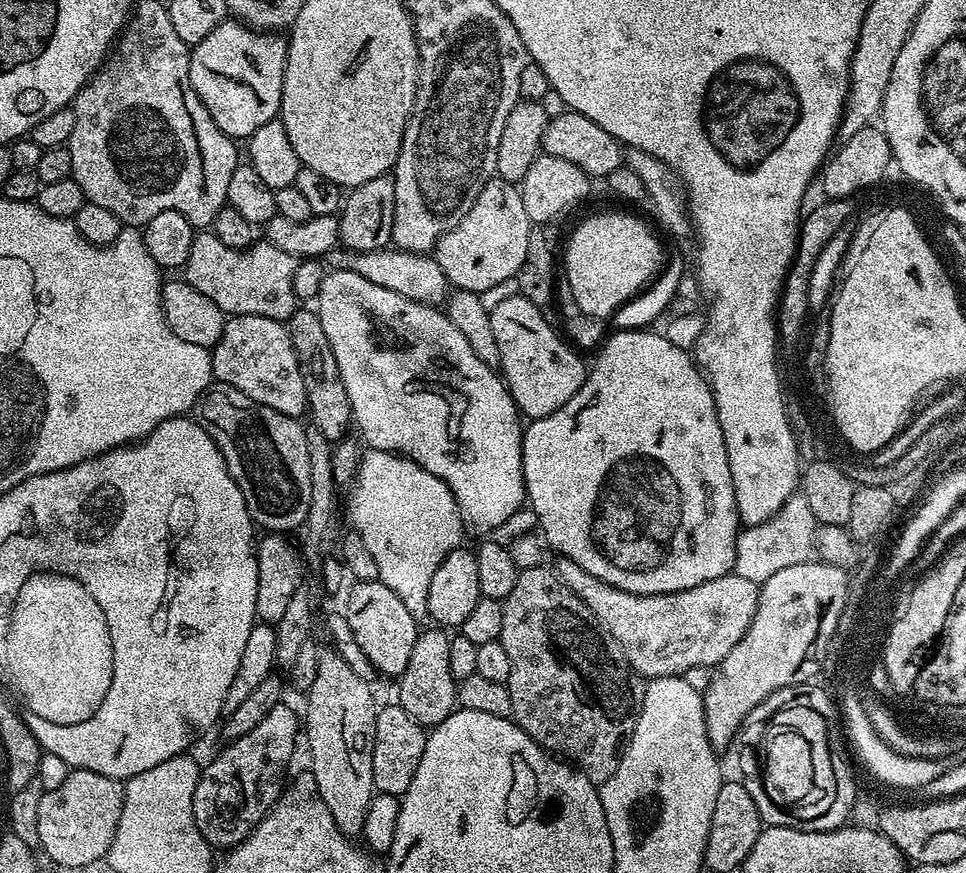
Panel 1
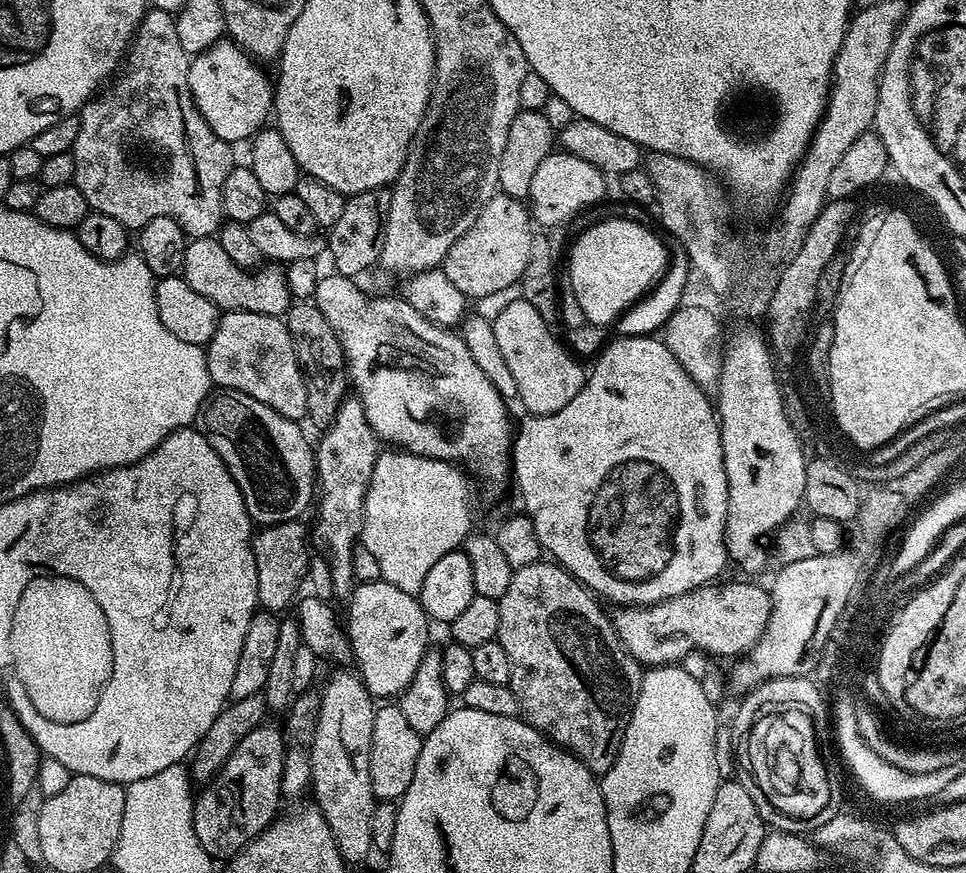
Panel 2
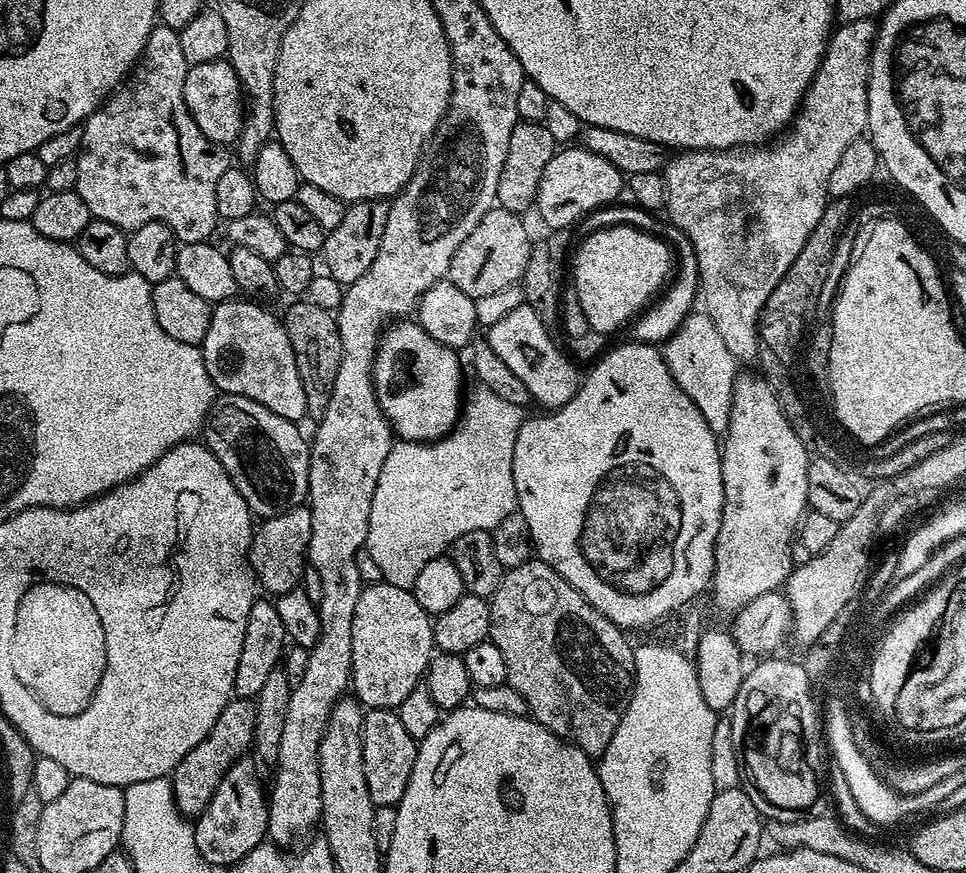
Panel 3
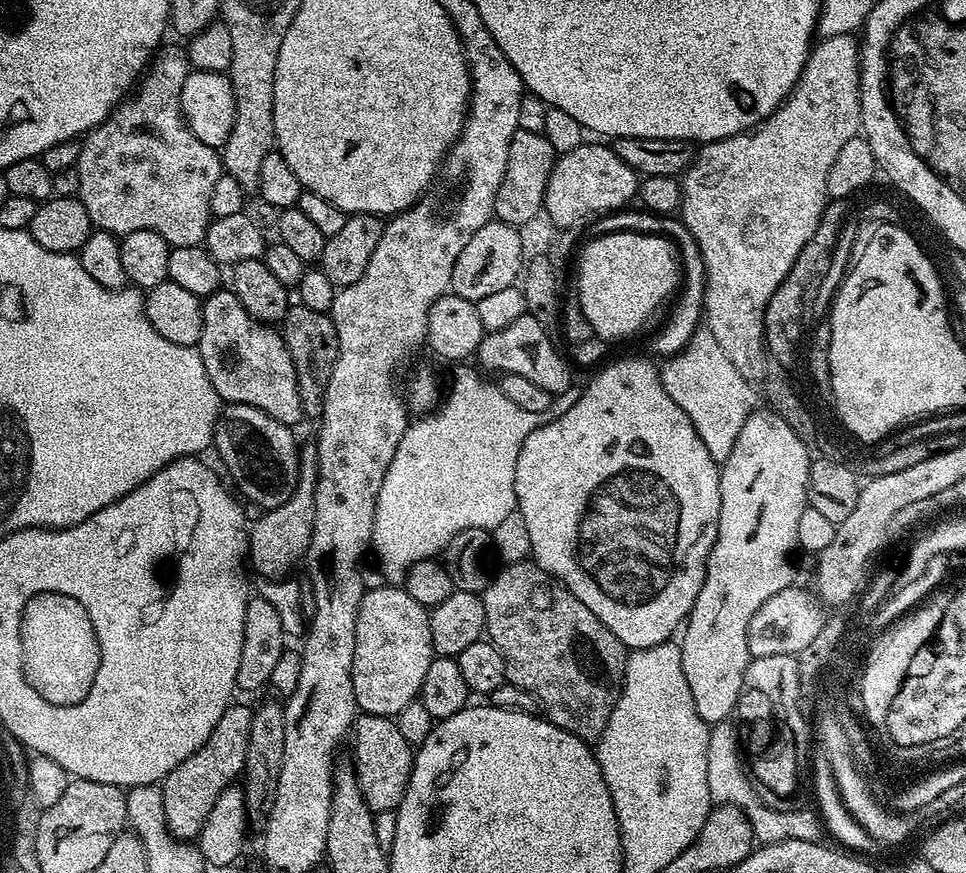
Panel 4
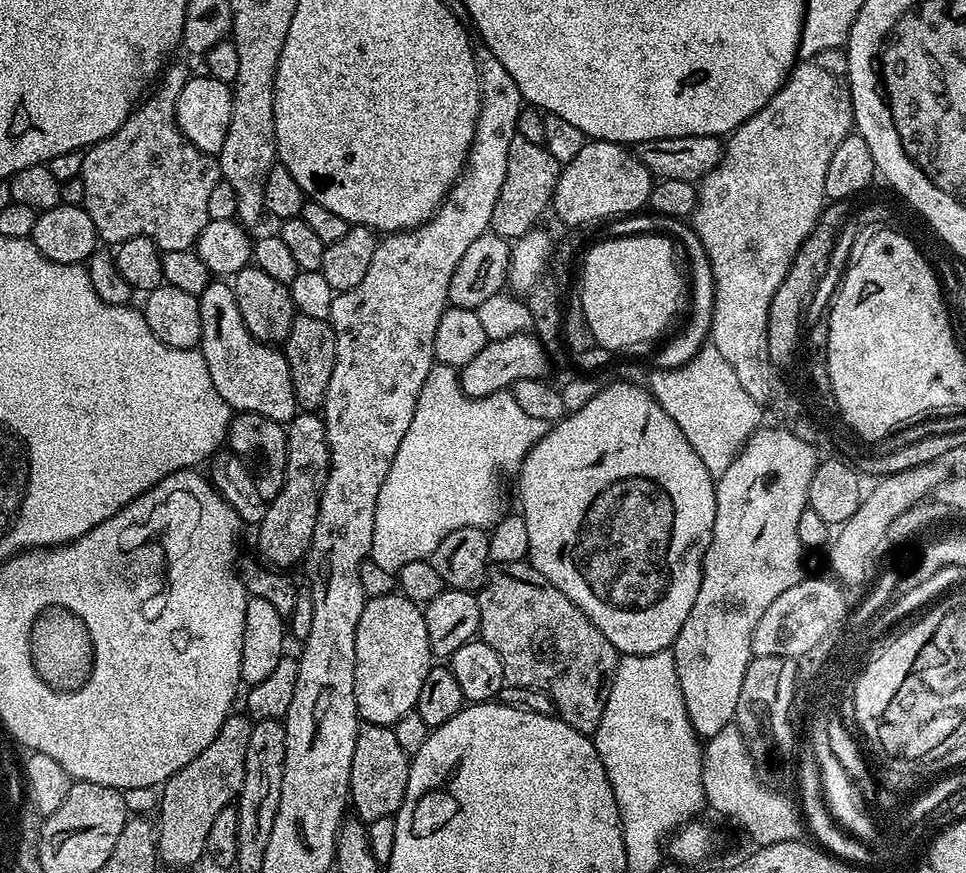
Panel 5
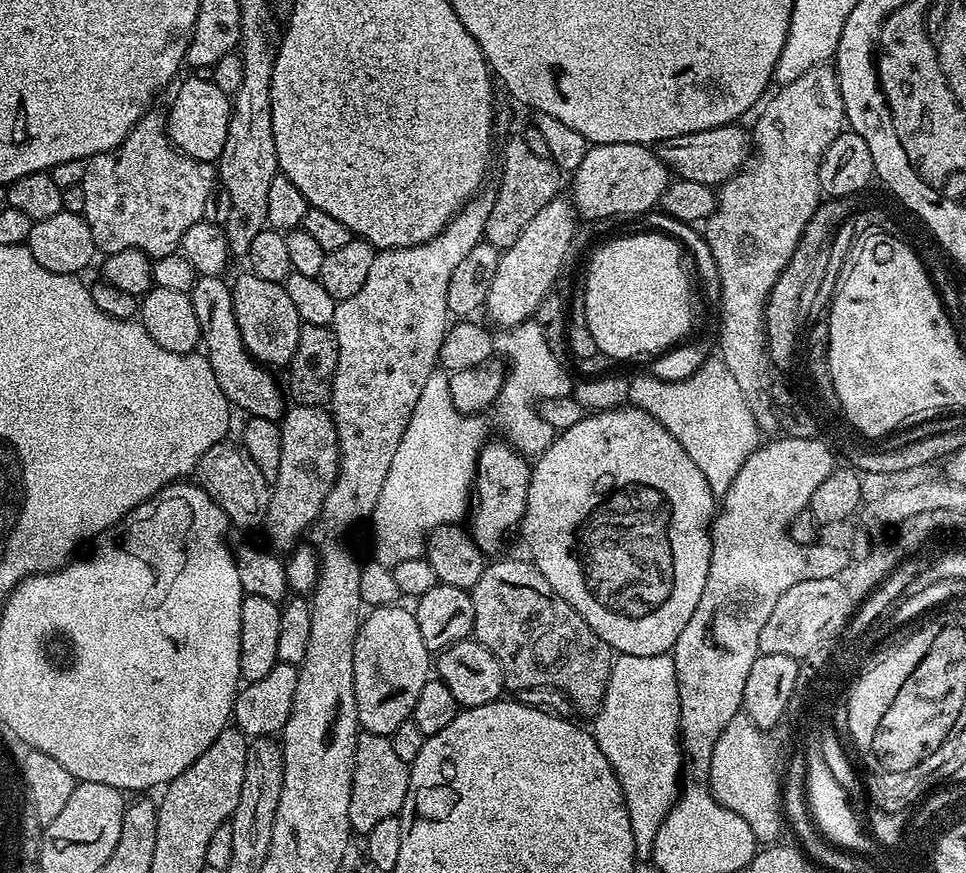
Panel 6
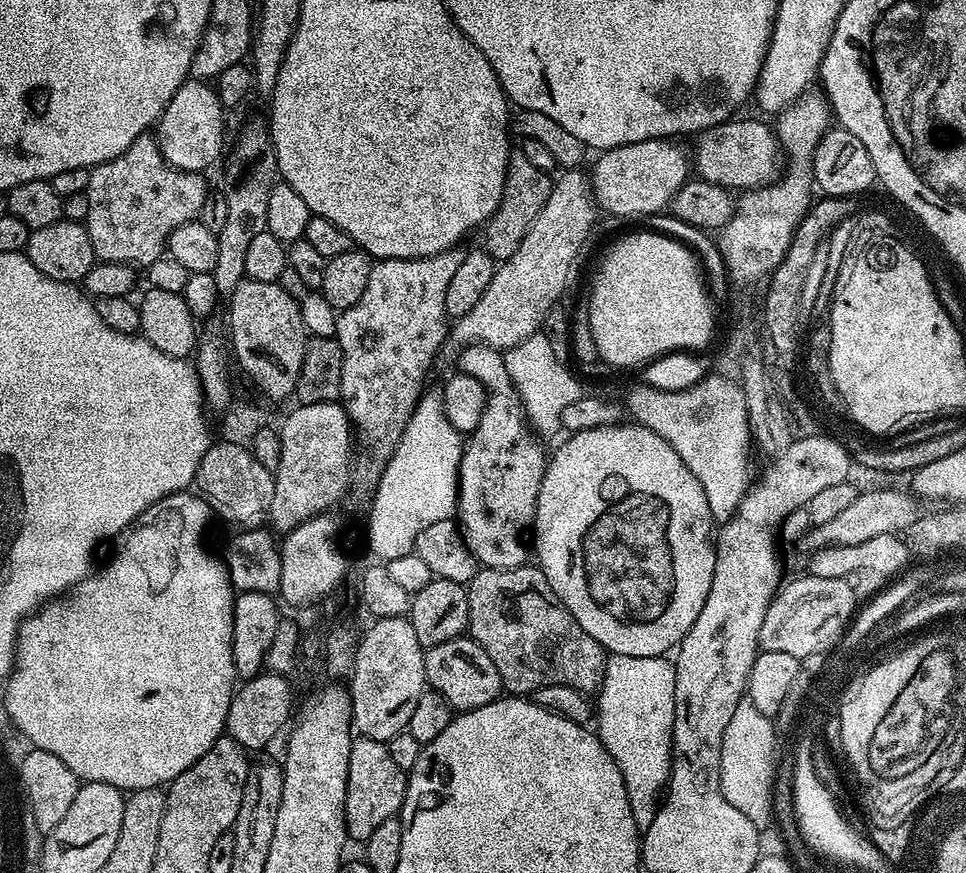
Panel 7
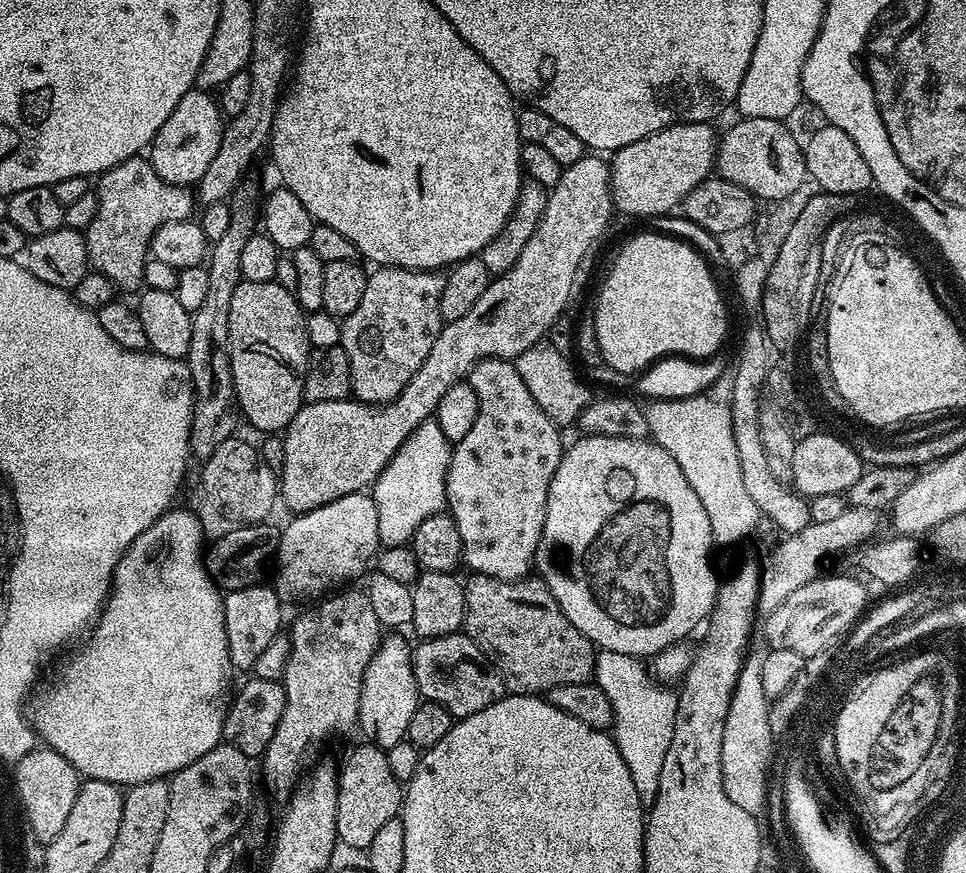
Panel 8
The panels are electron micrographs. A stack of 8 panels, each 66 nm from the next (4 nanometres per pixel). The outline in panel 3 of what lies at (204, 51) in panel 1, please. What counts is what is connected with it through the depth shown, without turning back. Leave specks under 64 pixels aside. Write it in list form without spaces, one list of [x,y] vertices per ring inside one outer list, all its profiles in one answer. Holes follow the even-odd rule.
[[[227,59],[191,65],[184,83],[184,97],[194,122],[198,122],[198,130],[202,130],[202,134],[206,134],[210,142],[235,145],[244,125],[246,96],[242,91],[240,76]]]

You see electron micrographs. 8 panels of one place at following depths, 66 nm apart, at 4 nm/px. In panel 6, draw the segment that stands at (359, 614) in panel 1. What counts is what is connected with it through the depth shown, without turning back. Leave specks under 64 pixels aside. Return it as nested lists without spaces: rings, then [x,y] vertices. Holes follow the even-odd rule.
[[[394,603],[371,609],[361,619],[360,629],[354,642],[356,718],[364,732],[373,732],[379,736],[391,737],[392,732],[398,730],[398,726],[402,726],[402,722],[406,722],[411,717],[414,702],[418,702],[418,693],[430,679],[430,653],[426,642],[422,642],[422,633],[418,630],[415,611],[411,607],[400,607],[399,603]]]

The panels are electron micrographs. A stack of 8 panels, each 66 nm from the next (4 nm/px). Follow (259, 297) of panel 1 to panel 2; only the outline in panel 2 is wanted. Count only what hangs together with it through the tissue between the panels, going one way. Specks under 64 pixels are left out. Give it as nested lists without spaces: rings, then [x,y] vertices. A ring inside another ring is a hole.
[[[210,236],[189,239],[182,275],[186,282],[190,282],[190,286],[194,286],[194,290],[198,290],[198,294],[202,294],[202,298],[210,298],[210,302],[214,302],[221,310],[246,310],[254,314],[283,317],[294,303],[283,267],[261,266],[249,270],[234,266],[226,250],[222,250],[219,239]]]

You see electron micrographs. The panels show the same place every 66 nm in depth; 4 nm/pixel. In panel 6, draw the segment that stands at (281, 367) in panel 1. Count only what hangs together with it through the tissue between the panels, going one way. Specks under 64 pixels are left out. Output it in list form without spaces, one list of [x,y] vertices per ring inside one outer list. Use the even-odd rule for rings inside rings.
[[[197,275],[196,285],[192,287],[190,295],[194,314],[198,314],[203,351],[214,370],[214,378],[218,378],[218,386],[222,386],[222,394],[226,394],[229,404],[233,409],[240,411],[241,408],[242,411],[248,412],[249,417],[257,416],[279,421],[286,411],[286,403],[284,404],[286,396],[282,391],[281,381],[279,384],[271,376],[273,373],[246,350],[242,334],[238,330],[238,322],[234,318],[234,302],[229,281],[224,276]]]

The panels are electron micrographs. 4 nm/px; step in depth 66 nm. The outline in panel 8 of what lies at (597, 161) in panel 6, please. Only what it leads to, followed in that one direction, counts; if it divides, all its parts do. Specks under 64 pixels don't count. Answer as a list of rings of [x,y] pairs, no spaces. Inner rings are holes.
[[[711,123],[675,124],[638,142],[630,142],[630,146],[622,146],[618,151],[611,153],[612,202],[615,211],[625,212],[628,216],[656,216],[655,218],[675,213],[686,198],[686,194],[690,194],[690,190],[694,190],[698,182],[713,175],[718,132],[712,127]]]

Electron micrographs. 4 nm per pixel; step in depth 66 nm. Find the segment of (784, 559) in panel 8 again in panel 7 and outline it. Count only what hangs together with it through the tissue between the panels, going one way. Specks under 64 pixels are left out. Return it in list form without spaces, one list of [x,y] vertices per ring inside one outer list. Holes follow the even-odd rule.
[[[878,488],[874,492],[861,491],[840,511],[830,522],[815,525],[798,541],[799,547],[804,547],[808,554],[819,552],[822,547],[837,544],[858,544],[875,538],[878,534],[903,533],[904,528],[922,515],[921,501],[911,491],[899,492],[896,488]]]

